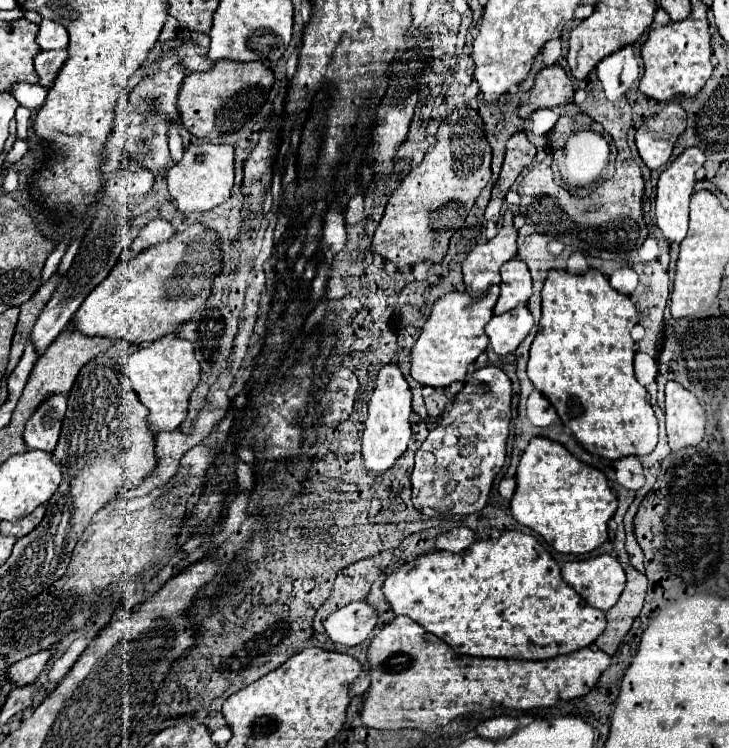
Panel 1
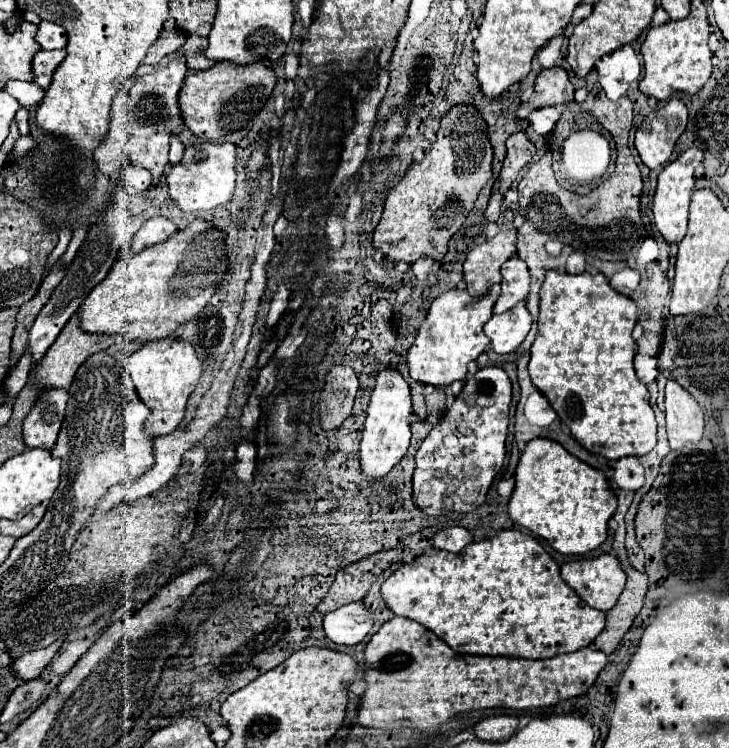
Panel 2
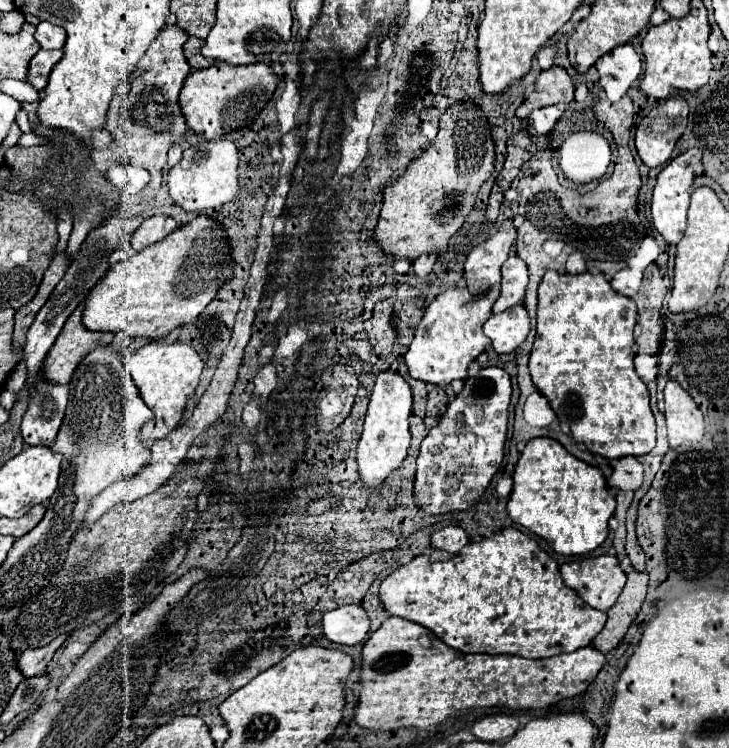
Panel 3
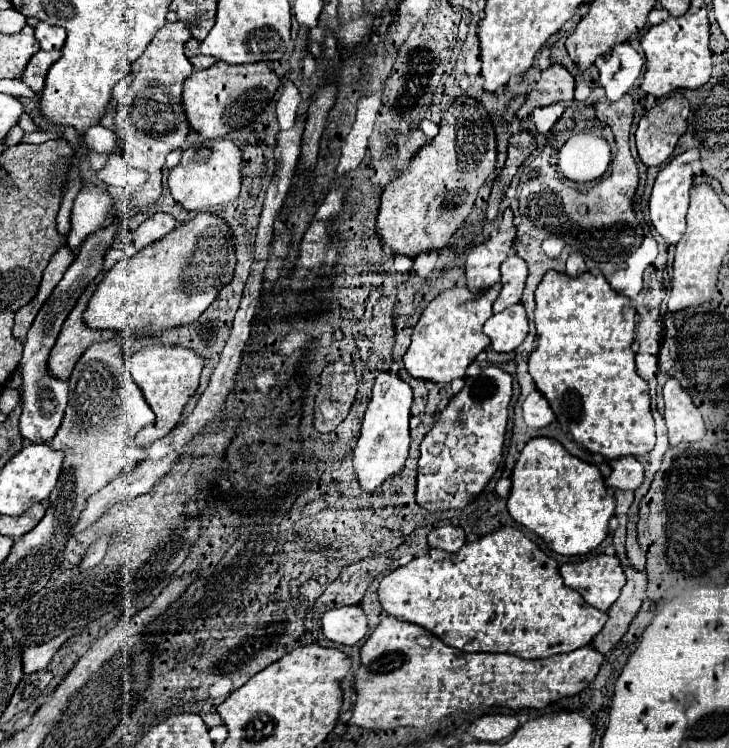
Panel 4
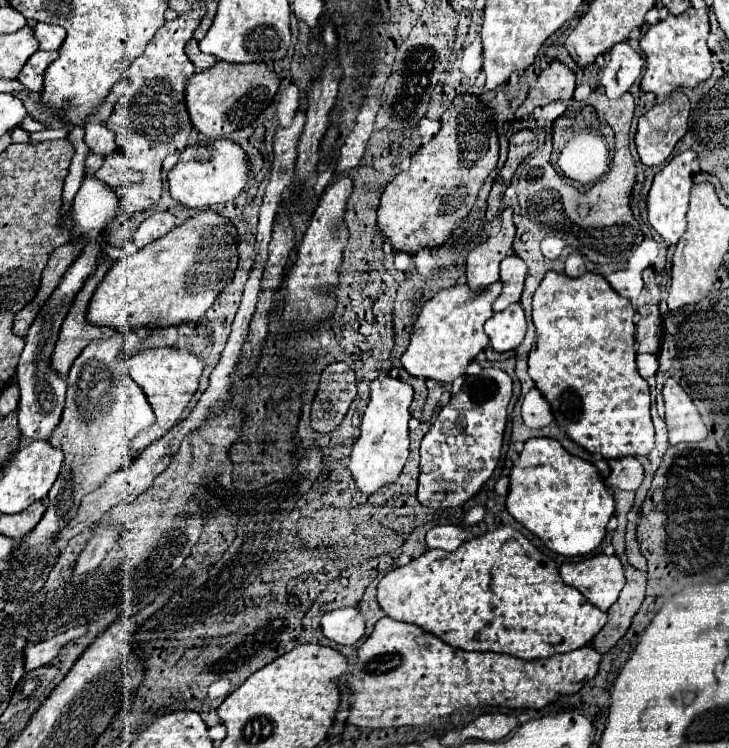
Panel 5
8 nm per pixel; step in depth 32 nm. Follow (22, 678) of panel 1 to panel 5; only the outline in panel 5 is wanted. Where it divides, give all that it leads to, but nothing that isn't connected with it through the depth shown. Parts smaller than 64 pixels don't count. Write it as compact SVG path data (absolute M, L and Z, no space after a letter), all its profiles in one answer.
M86 624L78 626L78 628L70 628L70 630L46 640L46 642L40 642L40 644L34 644L34 646L26 646L26 650L24 650L24 668L26 668L26 672L36 670L40 666L48 666L54 660L54 656L60 652L60 648L64 644L68 644L72 638L82 636L86 632L86 628L88 628Z

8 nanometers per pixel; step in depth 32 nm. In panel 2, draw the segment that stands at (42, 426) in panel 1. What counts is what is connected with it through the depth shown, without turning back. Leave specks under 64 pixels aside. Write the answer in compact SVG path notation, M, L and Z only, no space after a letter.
M46 390L40 394L32 412L24 420L24 442L28 448L52 450L64 420L66 400L66 390Z

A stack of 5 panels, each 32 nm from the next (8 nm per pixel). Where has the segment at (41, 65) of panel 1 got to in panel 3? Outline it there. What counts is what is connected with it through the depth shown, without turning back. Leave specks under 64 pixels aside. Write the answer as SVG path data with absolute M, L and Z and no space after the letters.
M40 50L30 62L28 82L36 90L44 90L48 84L48 76L50 76L52 68L62 60L62 56L64 56L64 50Z

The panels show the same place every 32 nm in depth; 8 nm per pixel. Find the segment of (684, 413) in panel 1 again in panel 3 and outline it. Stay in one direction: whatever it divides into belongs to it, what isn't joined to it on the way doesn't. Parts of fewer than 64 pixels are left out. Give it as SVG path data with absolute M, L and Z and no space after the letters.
M668 380L664 398L670 448L678 448L686 442L700 442L704 436L704 418L692 396L676 380Z

